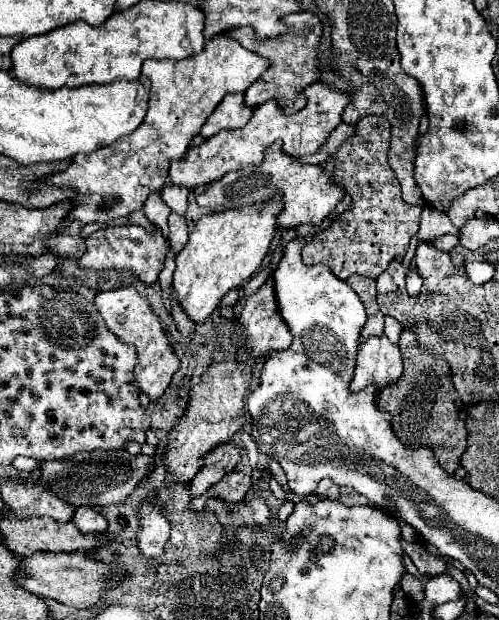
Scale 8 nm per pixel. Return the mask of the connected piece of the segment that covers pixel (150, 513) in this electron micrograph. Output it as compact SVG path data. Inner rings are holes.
M145 502L141 506L141 530L139 530L139 550L147 558L157 558L163 552L165 542L169 540L169 522L165 522L165 516L161 508L153 506L151 502Z

